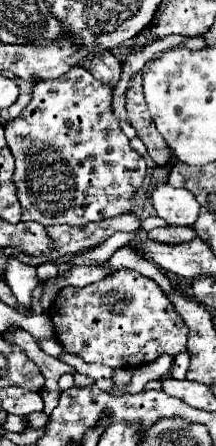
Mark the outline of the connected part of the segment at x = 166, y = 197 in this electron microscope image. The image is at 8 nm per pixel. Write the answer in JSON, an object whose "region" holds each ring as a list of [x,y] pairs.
{"region":[[[167,183],[157,185],[151,193],[153,207],[161,219],[167,221],[167,225],[177,227],[191,227],[197,221],[199,215],[199,203],[193,193],[187,189],[175,189]]]}

